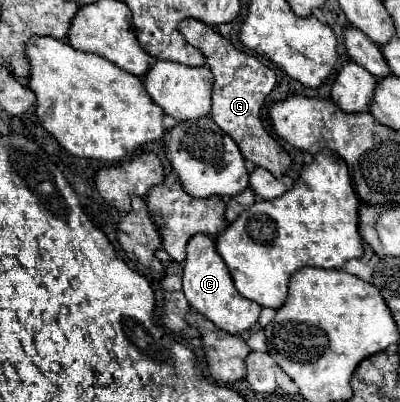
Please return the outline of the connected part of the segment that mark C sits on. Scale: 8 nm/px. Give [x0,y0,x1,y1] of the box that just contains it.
[182,235,262,335]

